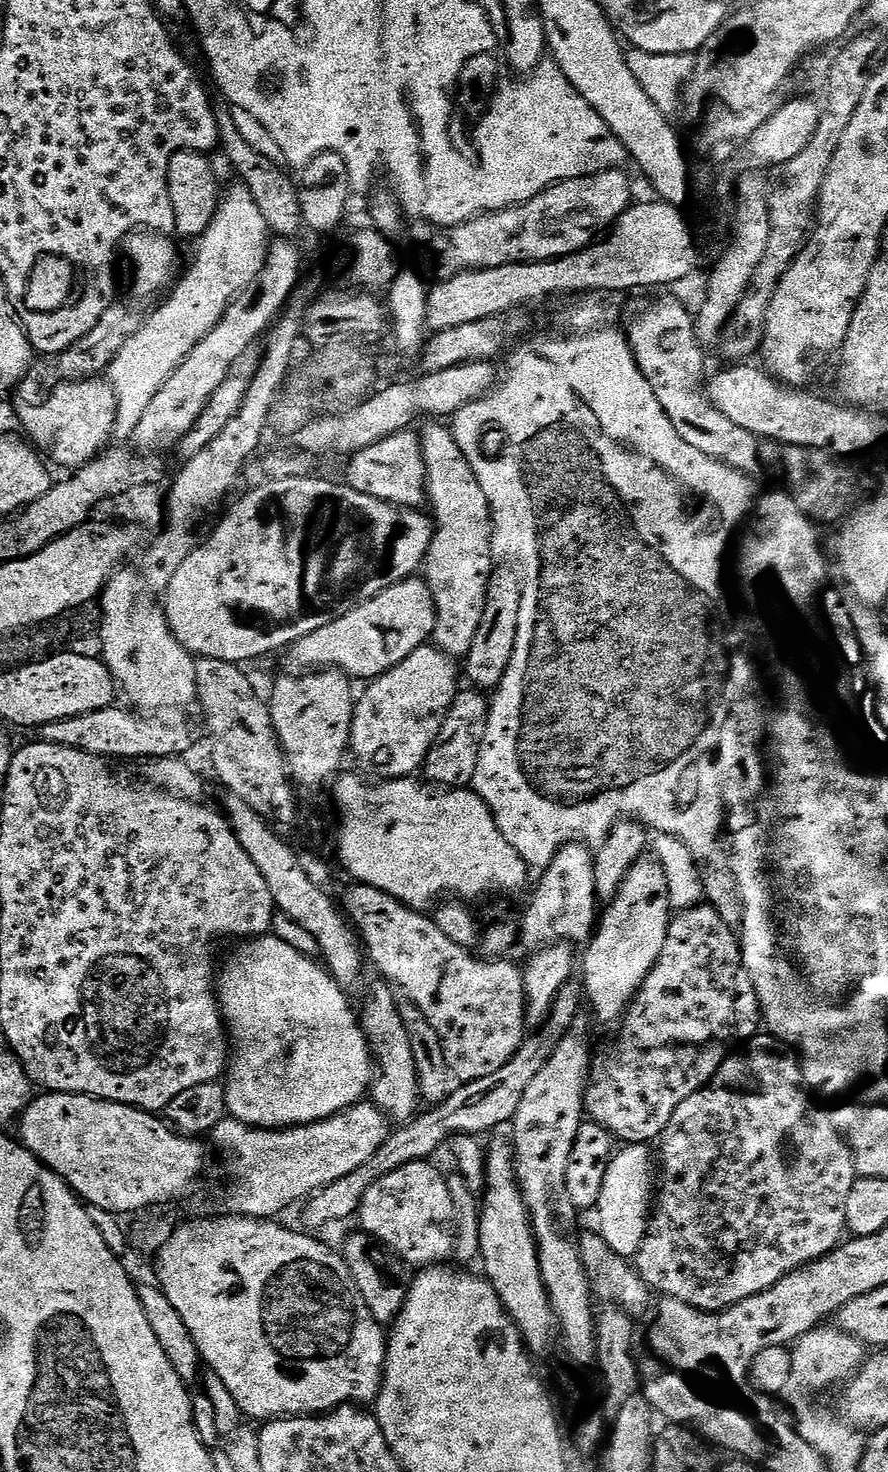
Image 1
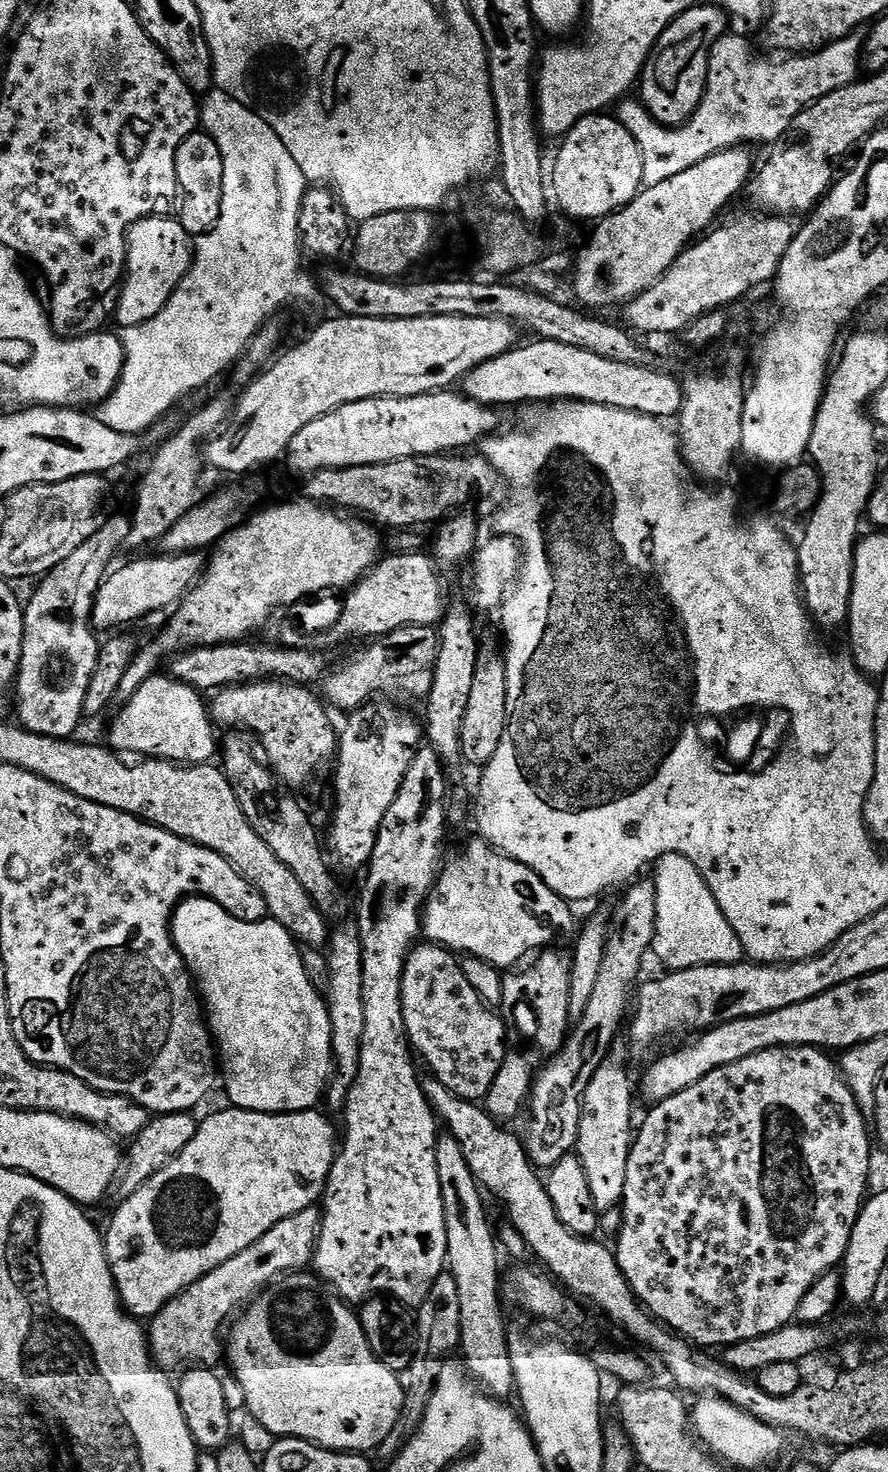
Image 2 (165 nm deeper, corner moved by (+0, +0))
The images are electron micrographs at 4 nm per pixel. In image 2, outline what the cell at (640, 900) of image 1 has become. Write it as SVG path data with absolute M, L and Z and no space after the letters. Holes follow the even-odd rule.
M616 1050L602 1062L594 1078L590 1078L590 1086L586 1086L584 1106L580 1110L580 1135L576 1137L574 1149L586 1170L586 1182L590 1182L596 1211L601 1214L613 1211L623 1201L626 1162L633 1139L632 1080L624 1069L623 1054Z

